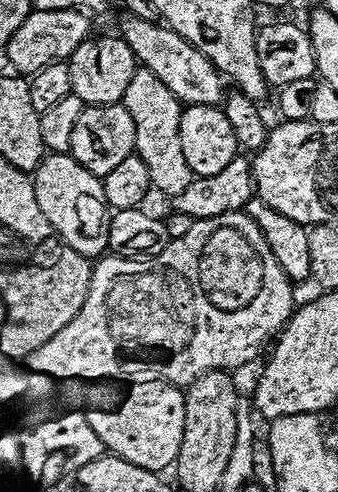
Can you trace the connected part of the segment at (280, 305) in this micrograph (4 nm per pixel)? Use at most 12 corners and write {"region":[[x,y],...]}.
{"region":[[271,277],[252,306],[194,318],[162,382],[185,388],[234,372],[281,331],[291,279]]}

